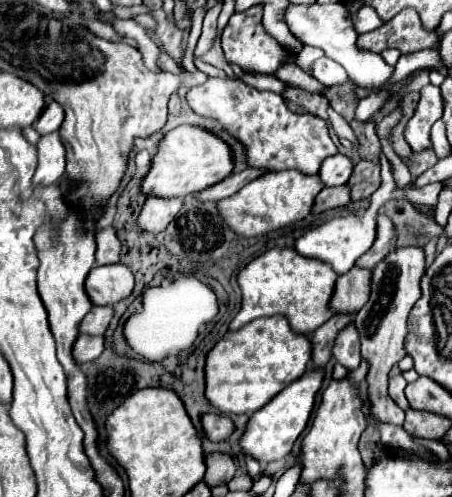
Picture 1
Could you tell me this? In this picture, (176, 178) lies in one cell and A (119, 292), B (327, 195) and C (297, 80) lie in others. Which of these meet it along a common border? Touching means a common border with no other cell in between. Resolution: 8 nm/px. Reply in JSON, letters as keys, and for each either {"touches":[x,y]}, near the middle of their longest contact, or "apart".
{"A":"apart","B":"apart","C":"apart"}

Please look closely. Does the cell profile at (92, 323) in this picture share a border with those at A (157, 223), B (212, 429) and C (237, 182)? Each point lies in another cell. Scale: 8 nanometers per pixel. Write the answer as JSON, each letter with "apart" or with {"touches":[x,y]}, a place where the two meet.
{"A":"apart","B":"apart","C":"apart"}

